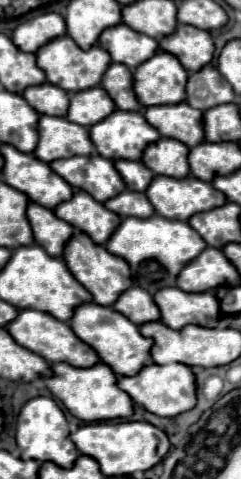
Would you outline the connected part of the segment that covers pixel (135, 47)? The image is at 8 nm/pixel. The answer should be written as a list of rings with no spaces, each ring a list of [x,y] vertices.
[[[124,23],[106,29],[100,35],[100,45],[110,53],[114,63],[128,65],[130,69],[148,61],[160,47],[156,39],[142,35]]]

